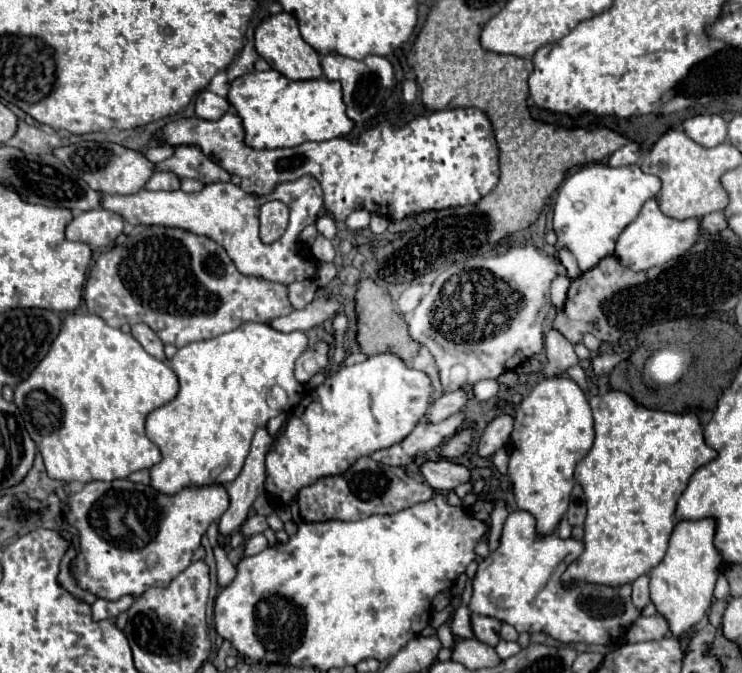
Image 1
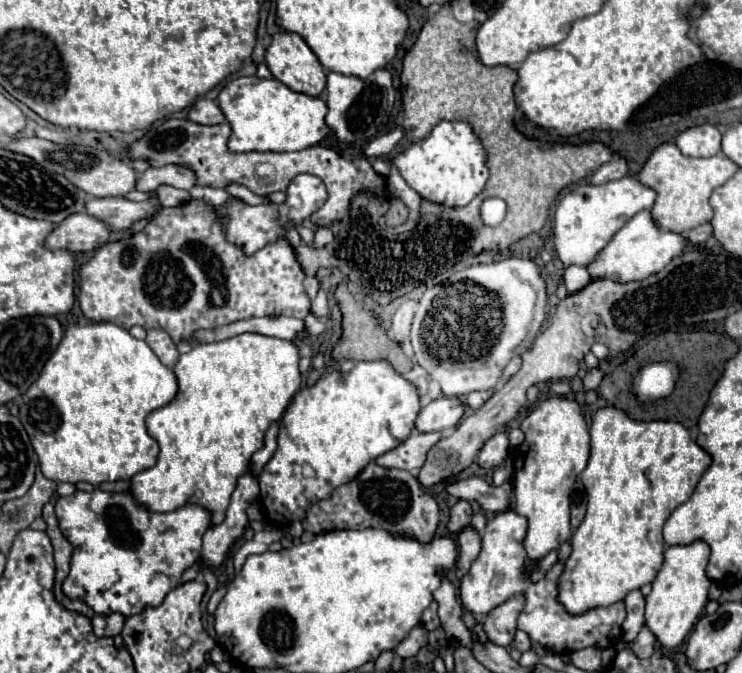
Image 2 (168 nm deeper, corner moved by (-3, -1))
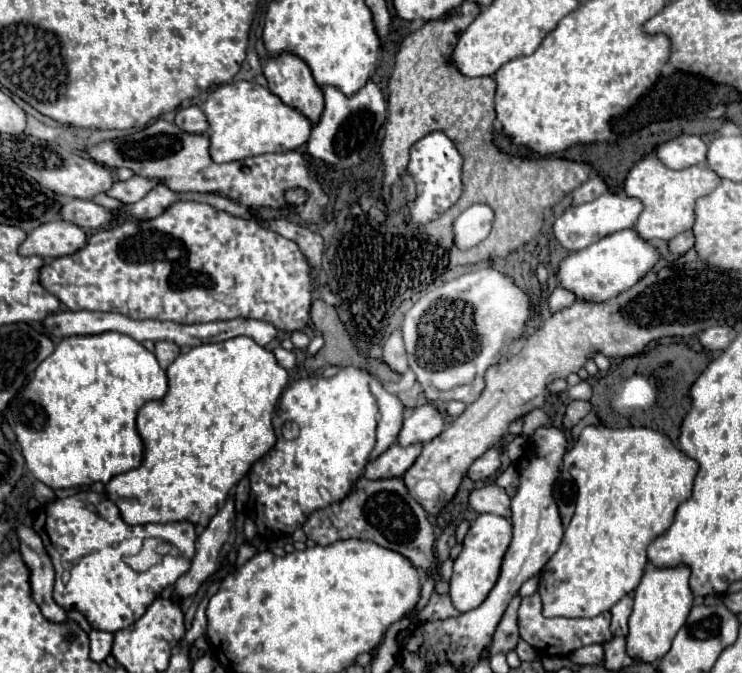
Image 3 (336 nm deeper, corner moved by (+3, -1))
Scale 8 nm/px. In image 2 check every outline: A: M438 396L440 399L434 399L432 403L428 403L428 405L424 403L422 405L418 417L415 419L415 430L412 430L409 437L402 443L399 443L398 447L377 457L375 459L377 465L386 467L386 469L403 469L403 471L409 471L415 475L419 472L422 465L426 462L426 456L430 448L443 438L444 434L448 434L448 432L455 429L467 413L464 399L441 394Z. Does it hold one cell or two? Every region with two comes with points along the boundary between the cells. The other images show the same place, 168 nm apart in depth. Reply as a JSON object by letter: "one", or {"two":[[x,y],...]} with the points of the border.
{"A":{"two":[[415,430],[420,432],[440,431],[444,433]]}}

